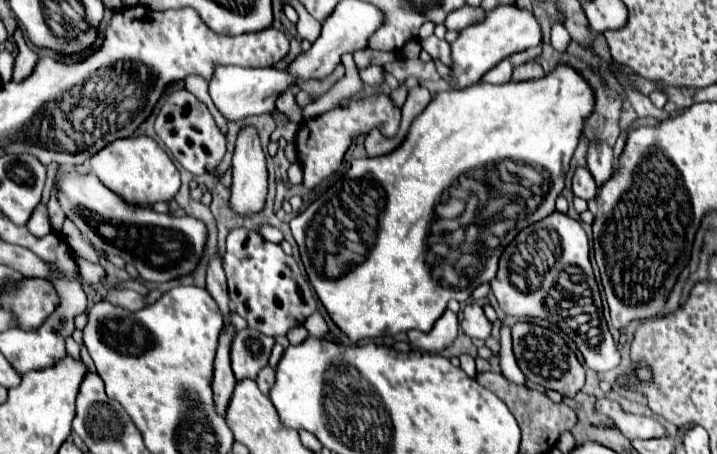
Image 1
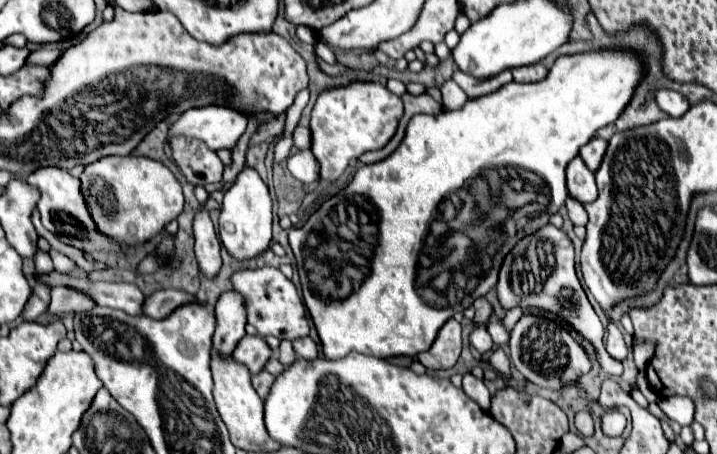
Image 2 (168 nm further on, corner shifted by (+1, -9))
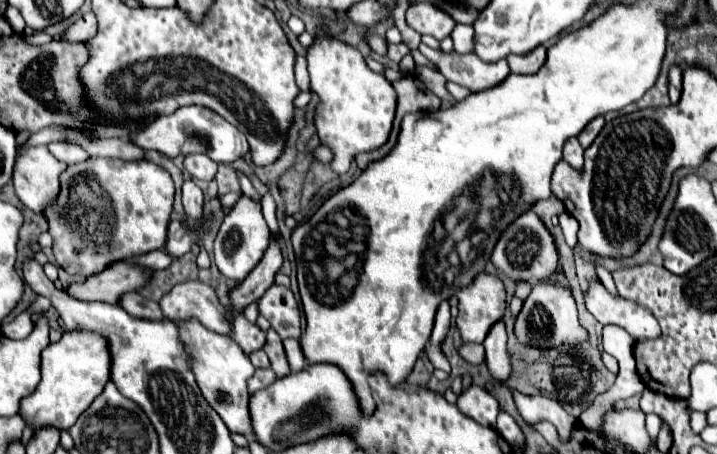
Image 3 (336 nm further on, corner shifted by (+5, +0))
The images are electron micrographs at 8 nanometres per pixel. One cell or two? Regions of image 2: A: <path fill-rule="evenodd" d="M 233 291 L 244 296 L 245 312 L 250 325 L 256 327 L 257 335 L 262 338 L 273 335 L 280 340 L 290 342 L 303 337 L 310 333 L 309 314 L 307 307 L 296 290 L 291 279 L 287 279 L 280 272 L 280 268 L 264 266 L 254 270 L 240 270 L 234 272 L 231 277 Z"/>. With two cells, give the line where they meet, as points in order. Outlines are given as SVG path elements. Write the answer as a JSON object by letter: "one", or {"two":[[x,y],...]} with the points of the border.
{"A":"one"}

